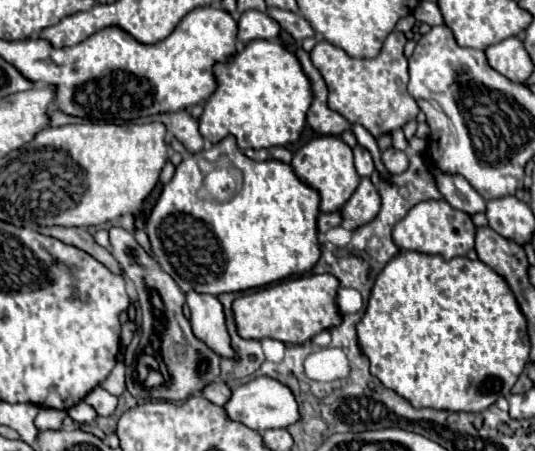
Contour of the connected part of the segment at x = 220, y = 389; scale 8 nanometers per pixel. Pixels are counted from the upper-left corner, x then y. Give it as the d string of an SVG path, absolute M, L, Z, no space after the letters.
M216 380L216 382L208 384L208 386L202 390L202 396L208 398L210 402L218 404L218 406L224 406L224 404L226 404L226 398L230 398L230 388L228 388L222 380Z

